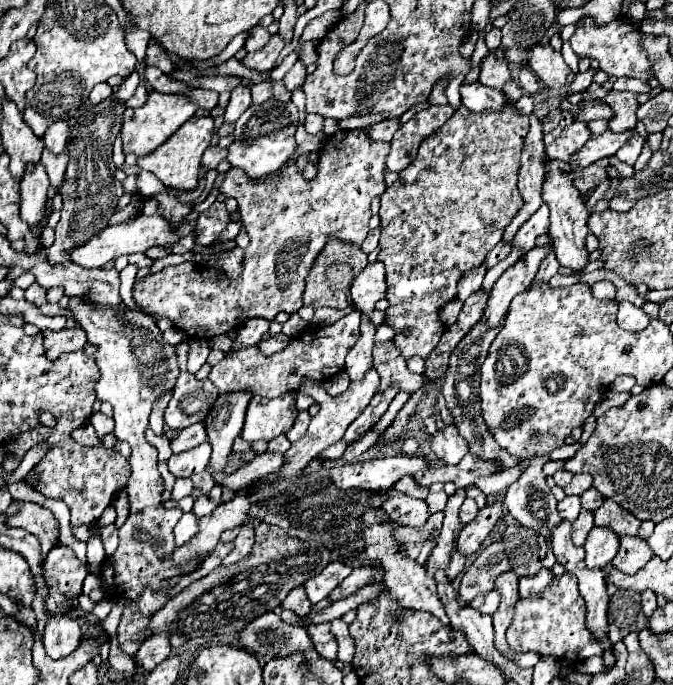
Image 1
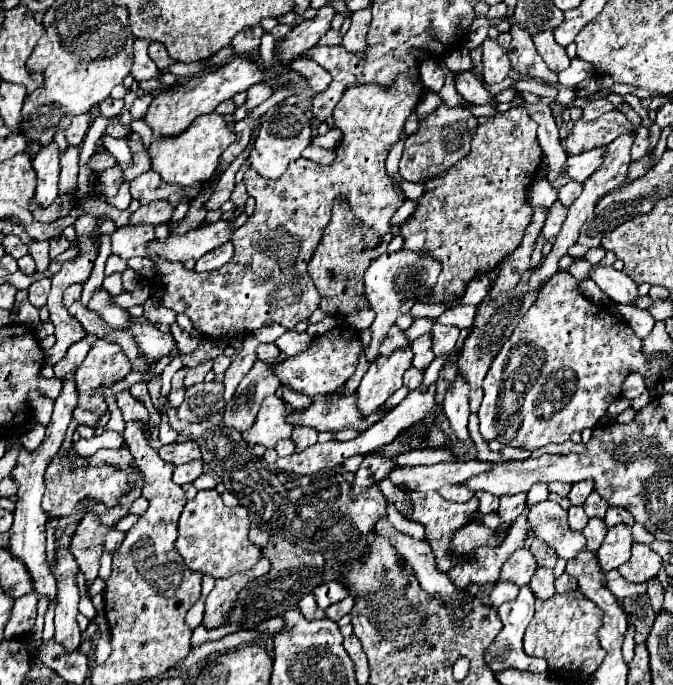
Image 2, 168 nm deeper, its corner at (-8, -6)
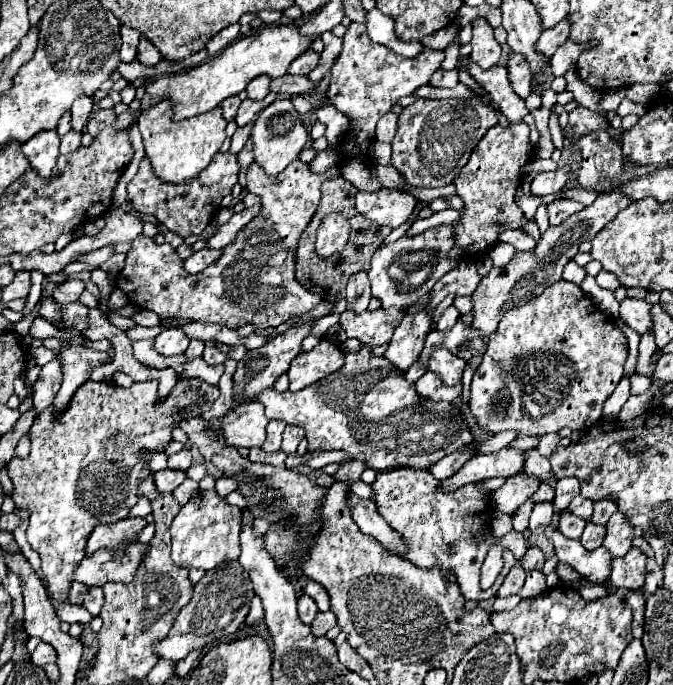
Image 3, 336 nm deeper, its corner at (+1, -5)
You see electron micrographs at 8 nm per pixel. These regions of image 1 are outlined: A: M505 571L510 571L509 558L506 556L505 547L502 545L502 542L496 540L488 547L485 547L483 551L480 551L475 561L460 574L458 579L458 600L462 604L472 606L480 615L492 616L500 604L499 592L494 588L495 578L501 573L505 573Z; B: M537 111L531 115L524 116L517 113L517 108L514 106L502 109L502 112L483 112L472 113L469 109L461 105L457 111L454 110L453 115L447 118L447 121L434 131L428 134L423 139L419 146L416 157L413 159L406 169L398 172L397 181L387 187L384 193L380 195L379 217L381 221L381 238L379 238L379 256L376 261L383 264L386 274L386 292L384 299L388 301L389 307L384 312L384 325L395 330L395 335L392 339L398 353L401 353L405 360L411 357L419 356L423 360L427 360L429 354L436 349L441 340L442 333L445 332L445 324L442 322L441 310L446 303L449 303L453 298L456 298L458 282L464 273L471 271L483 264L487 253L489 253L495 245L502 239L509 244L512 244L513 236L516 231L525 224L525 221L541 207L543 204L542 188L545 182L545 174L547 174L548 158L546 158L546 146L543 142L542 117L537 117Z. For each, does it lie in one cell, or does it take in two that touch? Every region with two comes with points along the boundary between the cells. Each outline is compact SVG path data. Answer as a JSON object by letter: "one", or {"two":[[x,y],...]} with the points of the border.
{"A":{"two":[[494,588],[475,596],[468,604]]},"B":{"two":[[528,117],[517,178],[523,202],[508,222],[502,238]]}}

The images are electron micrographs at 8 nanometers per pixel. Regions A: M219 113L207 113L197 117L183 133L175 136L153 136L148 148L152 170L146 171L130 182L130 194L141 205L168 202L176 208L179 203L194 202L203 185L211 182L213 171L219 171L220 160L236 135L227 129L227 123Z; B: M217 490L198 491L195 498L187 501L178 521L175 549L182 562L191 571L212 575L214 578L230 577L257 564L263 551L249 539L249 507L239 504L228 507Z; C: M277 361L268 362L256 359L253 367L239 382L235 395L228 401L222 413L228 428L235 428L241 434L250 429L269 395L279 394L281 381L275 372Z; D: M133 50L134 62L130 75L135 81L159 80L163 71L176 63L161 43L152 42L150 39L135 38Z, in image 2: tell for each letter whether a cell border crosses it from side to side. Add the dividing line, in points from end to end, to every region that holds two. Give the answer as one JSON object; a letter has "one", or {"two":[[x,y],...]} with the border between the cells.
{"A":{"two":[[151,170],[166,182],[181,186],[198,181],[203,184]]},"B":"one","C":"one","D":{"two":[[152,42],[147,48],[148,55],[153,63],[162,71]]}}

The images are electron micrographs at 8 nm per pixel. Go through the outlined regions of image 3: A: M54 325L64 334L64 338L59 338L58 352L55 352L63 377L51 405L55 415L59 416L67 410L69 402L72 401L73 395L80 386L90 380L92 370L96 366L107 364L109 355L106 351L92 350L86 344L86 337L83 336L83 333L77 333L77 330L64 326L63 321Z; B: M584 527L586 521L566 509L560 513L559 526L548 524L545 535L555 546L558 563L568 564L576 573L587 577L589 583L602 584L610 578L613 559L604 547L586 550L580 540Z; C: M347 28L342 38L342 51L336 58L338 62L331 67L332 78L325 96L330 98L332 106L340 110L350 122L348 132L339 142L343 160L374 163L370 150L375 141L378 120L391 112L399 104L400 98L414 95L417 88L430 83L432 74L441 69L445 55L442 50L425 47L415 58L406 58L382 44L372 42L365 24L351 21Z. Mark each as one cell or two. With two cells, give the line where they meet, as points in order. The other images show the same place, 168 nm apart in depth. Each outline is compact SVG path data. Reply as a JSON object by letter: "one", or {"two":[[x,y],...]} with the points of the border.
{"A":"one","B":{"two":[[558,527],[565,537],[579,539]]},"C":"one"}

